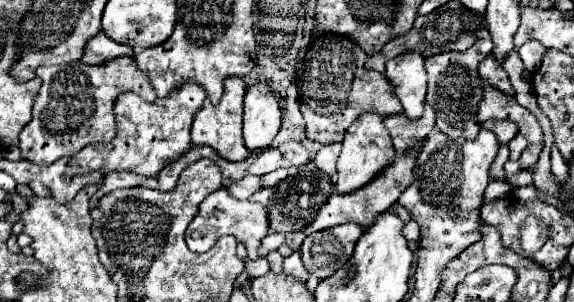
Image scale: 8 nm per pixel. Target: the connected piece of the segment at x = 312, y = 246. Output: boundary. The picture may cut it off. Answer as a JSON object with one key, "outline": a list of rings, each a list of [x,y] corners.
{"outline":[[[344,223],[310,233],[300,247],[300,255],[308,273],[316,275],[318,279],[330,277],[352,257],[360,235],[362,227],[356,223]]]}

